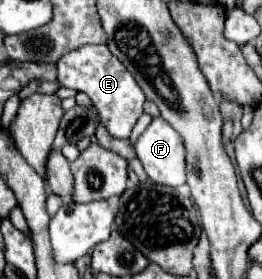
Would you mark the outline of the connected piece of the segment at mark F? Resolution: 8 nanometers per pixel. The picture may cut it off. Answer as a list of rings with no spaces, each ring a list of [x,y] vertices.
[[[153,118],[135,142],[137,158],[147,176],[165,186],[185,184],[185,148],[181,136],[165,118]]]

